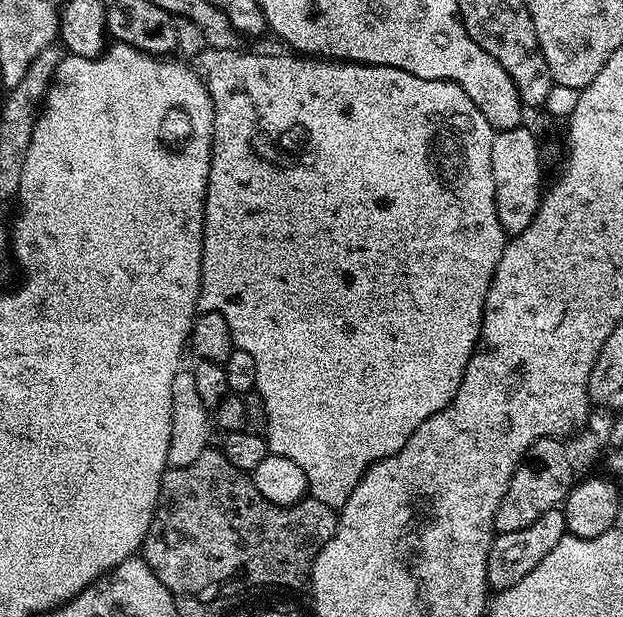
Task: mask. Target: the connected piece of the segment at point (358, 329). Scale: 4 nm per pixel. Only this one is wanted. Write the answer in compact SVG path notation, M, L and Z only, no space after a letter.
M232 53L232 54L229 54L229 55L228 55L228 56L227 56L227 57L224 57L224 58L221 58L221 59L224 59L224 60L222 60L222 61L221 61L221 63L220 63L220 64L218 64L218 65L217 65L217 67L216 67L216 68L214 68L214 69L213 69L213 71L212 71L212 72L210 72L210 73L209 73L209 75L206 75L206 82L207 82L207 85L208 85L208 92L209 92L209 93L210 93L210 101L211 101L211 102L212 102L212 104L213 104L213 105L214 105L214 129L213 129L213 130L212 130L212 164L211 164L211 165L210 165L210 173L209 173L209 174L208 174L208 188L207 188L207 189L206 189L206 201L205 201L205 202L204 202L204 252L203 252L203 253L202 253L202 273L201 273L201 274L200 274L200 305L199 305L199 310L200 310L200 311L201 311L201 312L207 312L207 311L217 311L217 312L218 312L218 313L220 313L220 314L221 314L221 315L222 315L222 317L224 317L224 318L225 318L225 319L226 319L226 323L227 323L227 325L229 325L229 331L230 331L230 333L231 333L231 334L232 334L232 342L233 342L233 344L235 344L235 346L236 346L236 347L237 347L237 348L239 348L239 350L242 350L242 351L245 351L245 352L246 352L246 353L250 353L250 357L254 357L254 369L255 369L255 370L256 370L256 383L255 383L255 388L254 388L254 390L255 390L255 391L257 391L257 393L258 393L258 394L259 394L259 395L260 395L260 396L262 396L262 397L263 397L263 398L264 398L264 404L265 404L265 405L266 405L266 417L267 417L267 418L268 418L268 430L267 430L267 432L266 432L266 438L267 438L267 441L268 441L268 450L269 450L269 452L271 452L271 454L274 454L274 455L281 455L281 456L282 456L282 457L286 457L286 458L287 458L287 459L289 459L289 460L290 460L290 461L294 461L294 465L298 465L298 469L302 469L302 473L306 473L306 481L307 481L307 482L308 482L308 495L309 495L309 496L311 496L311 498L314 498L314 499L317 499L317 500L318 500L318 501L322 501L322 505L330 505L330 506L331 506L331 507L334 507L334 508L337 508L337 509L339 509L339 508L341 508L341 507L344 507L344 506L345 506L345 505L346 505L346 501L347 501L347 500L348 500L348 498L349 498L349 497L350 497L350 493L354 493L354 489L355 489L355 488L356 488L356 486L357 486L357 485L358 485L358 481L362 481L362 477L363 477L363 476L364 476L364 474L365 474L365 473L366 473L366 469L367 469L367 468L368 468L368 467L369 467L369 466L370 466L370 465L374 465L374 464L375 464L375 463L377 463L377 462L378 462L378 461L382 461L382 460L383 460L383 459L385 459L385 458L386 458L386 457L390 457L390 456L391 456L391 455L393 455L393 454L394 454L394 453L398 453L398 452L399 452L399 451L400 451L400 450L401 450L401 449L402 449L402 445L406 445L406 441L410 441L410 437L411 437L411 436L412 436L412 434L413 434L413 433L414 433L414 429L418 429L418 425L422 425L422 421L426 421L426 420L427 420L427 419L429 419L429 418L430 418L430 417L434 417L434 413L438 413L438 412L439 412L439 411L441 411L441 410L442 410L442 409L446 409L446 405L450 405L450 401L451 401L451 400L452 400L452 398L453 398L453 397L454 397L454 393L458 393L458 385L459 385L459 384L460 384L460 378L462 378L462 376L464 376L464 370L465 370L465 369L466 369L466 365L467 365L467 364L468 364L468 362L469 362L469 361L470 361L470 357L471 357L471 356L472 356L472 354L473 354L473 353L474 353L474 352L475 352L475 351L476 351L476 349L477 349L477 346L478 346L478 344L479 344L479 342L480 342L480 326L481 326L481 325L482 325L482 321L483 321L483 320L484 320L484 303L483 303L483 302L482 302L482 300L480 300L480 171L491 171L491 161L490 161L490 151L491 151L491 149L490 149L490 147L489 147L489 146L488 146L488 145L486 145L486 135L485 135L485 137L484 137L484 131L485 131L485 132L486 132L486 124L485 124L485 121L484 121L484 118L483 118L483 117L482 117L482 113L478 113L478 105L474 105L474 101L470 101L470 97L469 97L469 96L468 96L468 95L467 95L467 94L466 94L466 93L465 93L465 92L464 92L464 90L463 90L463 89L462 89L462 88L460 88L460 84L459 84L459 83L449 83L449 82L448 82L448 80L446 80L446 79L419 79L419 78L418 78L418 77L414 77L414 76L413 76L413 75L411 75L411 74L410 74L410 73L406 73L406 72L405 72L405 71L403 71L403 70L402 70L402 69L398 69L398 68L397 68L397 67L379 67L379 66L378 66L378 65L370 65L370 64L369 64L369 63L349 63L349 62L347 62L347 61L321 61L321 60L320 60L320 59L319 59L319 58L316 58L316 57L301 57L301 56L300 56L300 55L299 55L299 54L296 54L296 53L284 53L284 54L288 54L288 55L236 55L236 54L237 54L237 53Z

